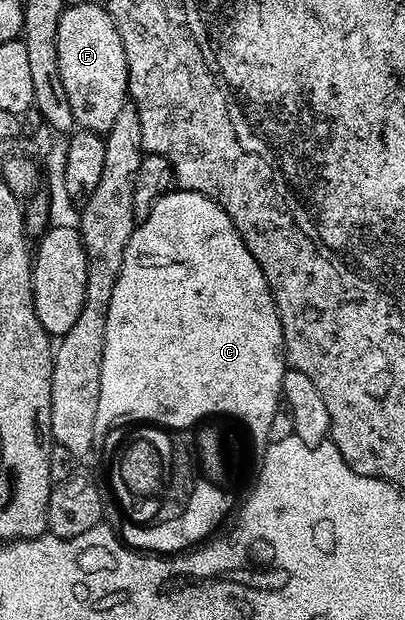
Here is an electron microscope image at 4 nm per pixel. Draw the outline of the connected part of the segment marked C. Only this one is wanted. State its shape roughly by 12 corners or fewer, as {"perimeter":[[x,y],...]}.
{"perimeter":[[158,198],[106,314],[116,416],[224,408],[267,448],[276,300],[226,210]]}

